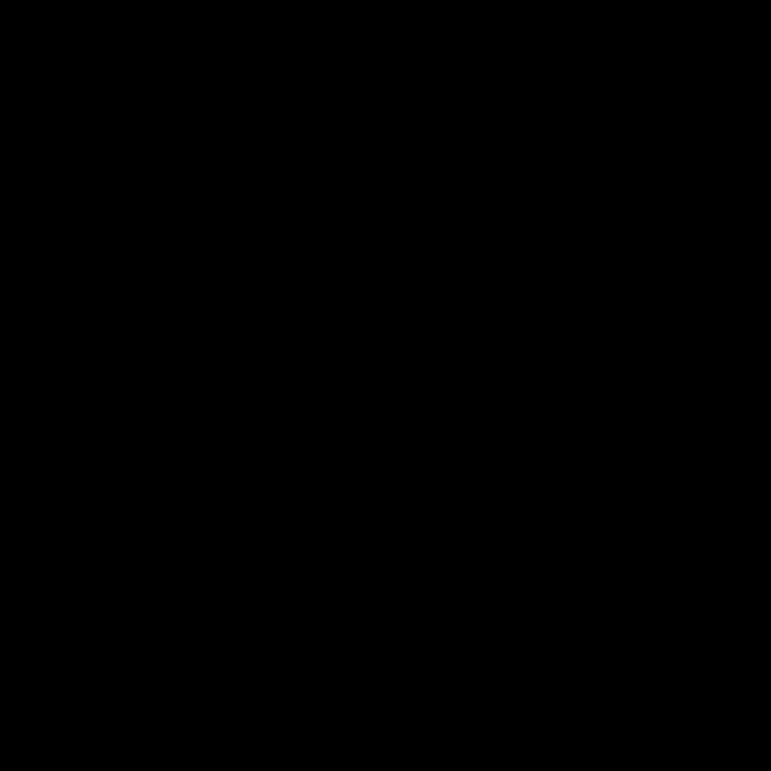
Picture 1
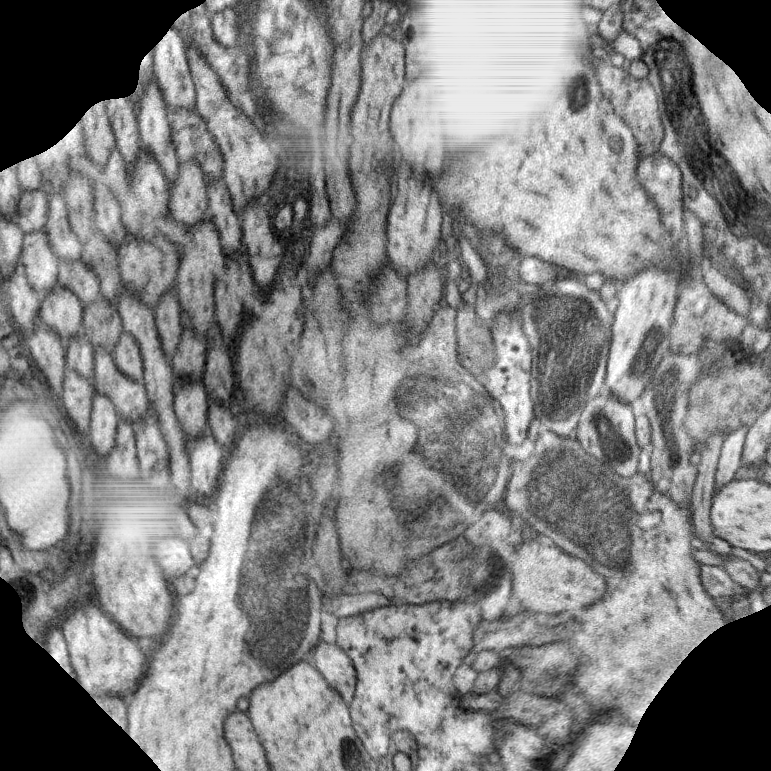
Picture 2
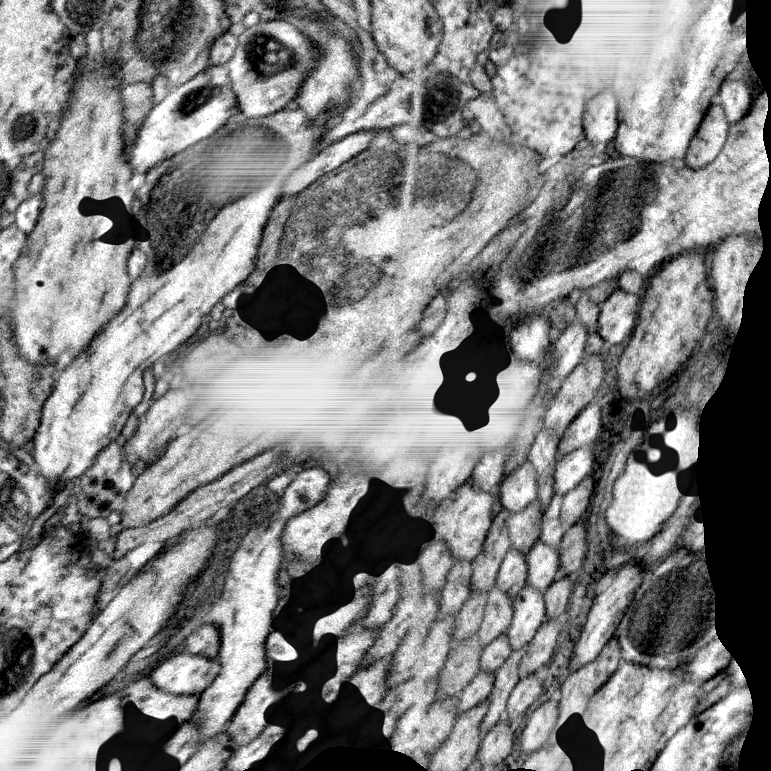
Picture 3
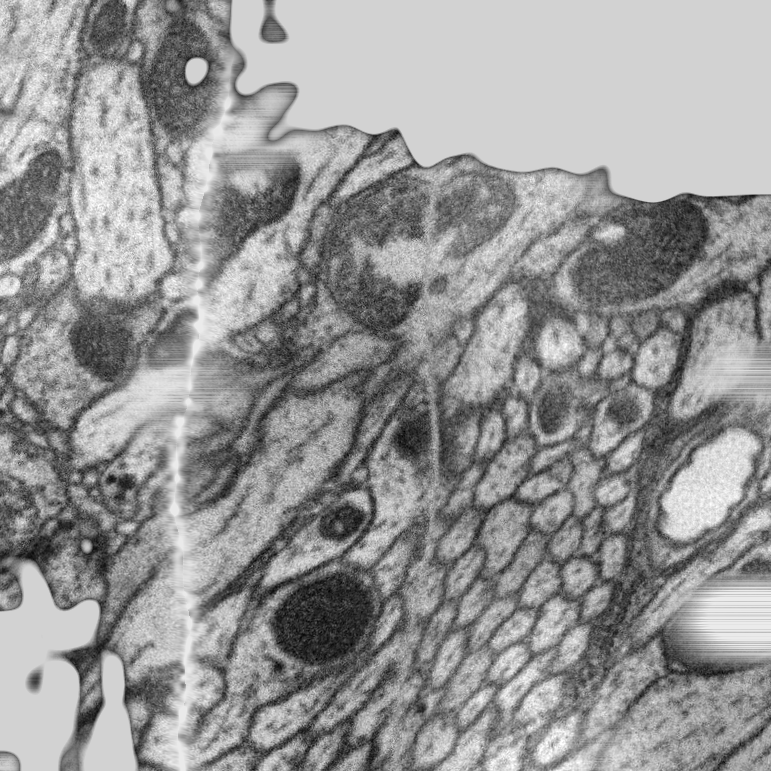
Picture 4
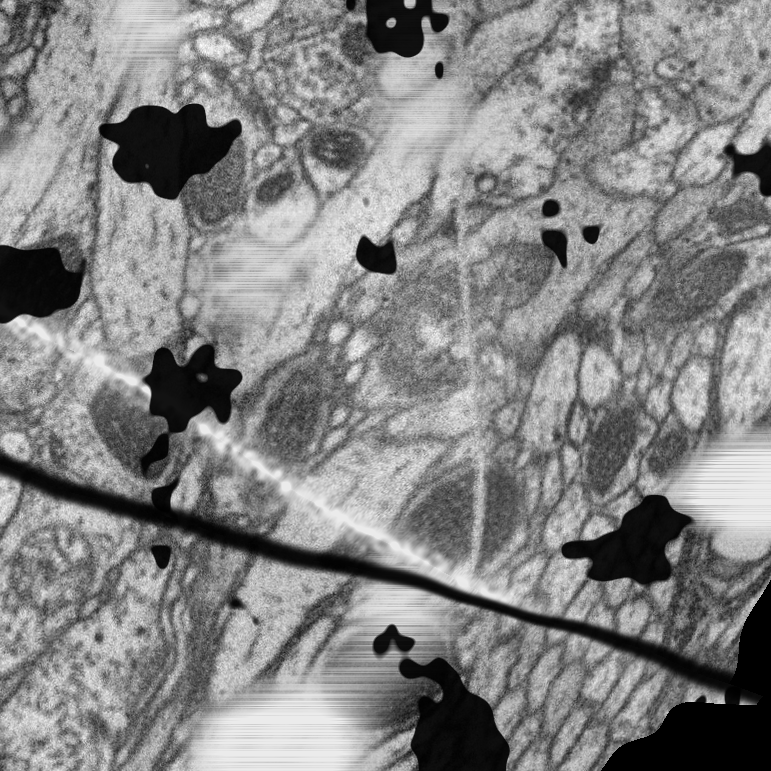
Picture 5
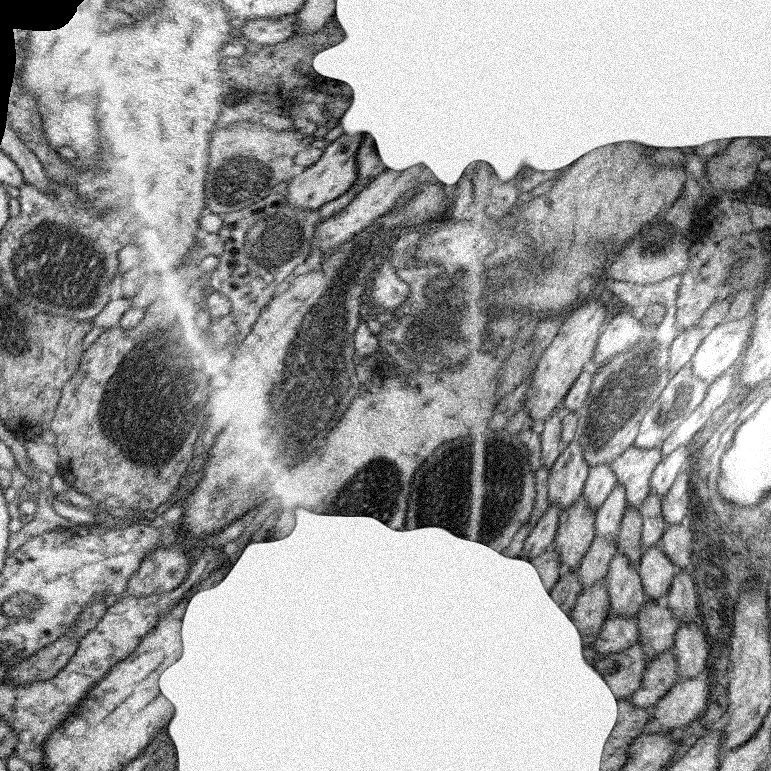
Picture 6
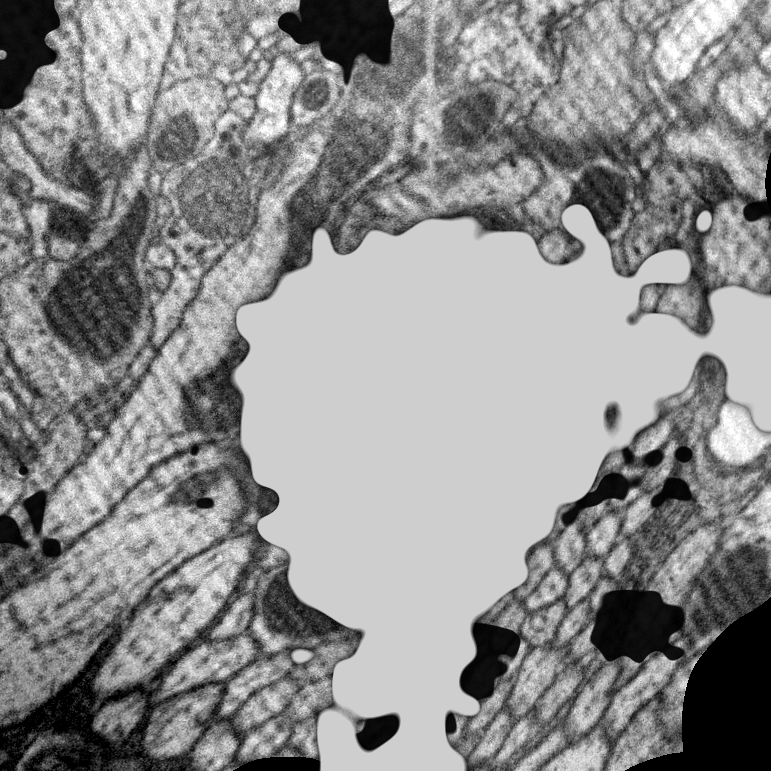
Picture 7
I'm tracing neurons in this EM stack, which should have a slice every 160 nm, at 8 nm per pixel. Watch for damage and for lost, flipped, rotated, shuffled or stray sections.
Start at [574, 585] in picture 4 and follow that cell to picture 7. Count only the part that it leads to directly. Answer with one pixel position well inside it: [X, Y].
[603, 538]

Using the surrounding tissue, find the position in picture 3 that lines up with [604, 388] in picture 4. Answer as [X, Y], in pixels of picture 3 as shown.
[575, 341]

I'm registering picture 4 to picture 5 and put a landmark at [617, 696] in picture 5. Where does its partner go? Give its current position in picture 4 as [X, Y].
[545, 658]

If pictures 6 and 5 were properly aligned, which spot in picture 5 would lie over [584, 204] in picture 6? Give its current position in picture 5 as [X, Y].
[569, 211]

